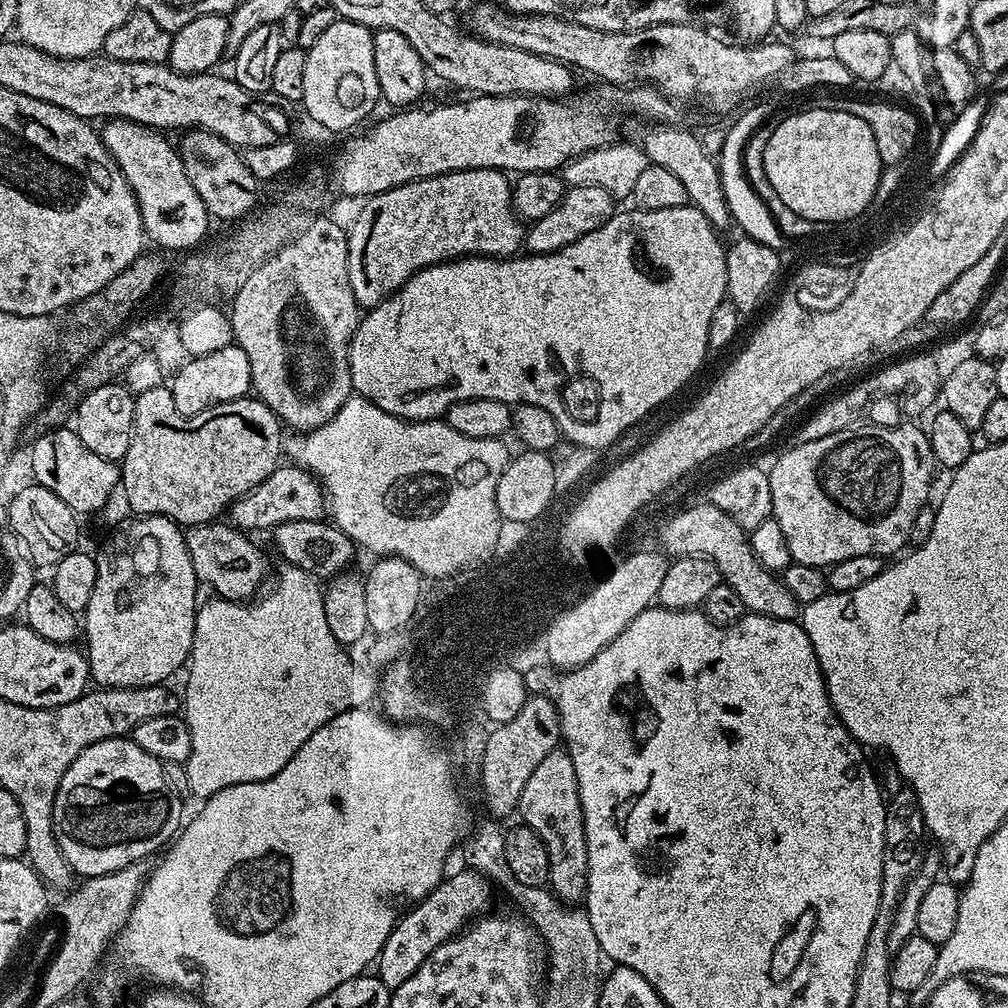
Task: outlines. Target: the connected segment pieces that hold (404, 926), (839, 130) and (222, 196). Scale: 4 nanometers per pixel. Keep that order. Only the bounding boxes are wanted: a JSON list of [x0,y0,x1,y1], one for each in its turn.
[[378,871,493,990],[763,106,882,226],[178,130,258,222]]

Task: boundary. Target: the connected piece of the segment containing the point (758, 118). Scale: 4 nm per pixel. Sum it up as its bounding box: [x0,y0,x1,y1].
[716,104,786,250]

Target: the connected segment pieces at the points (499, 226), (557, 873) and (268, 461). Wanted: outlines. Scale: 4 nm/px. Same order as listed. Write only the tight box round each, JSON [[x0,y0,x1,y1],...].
[[347,168,525,309],[518,746,588,906],[120,387,281,526]]

